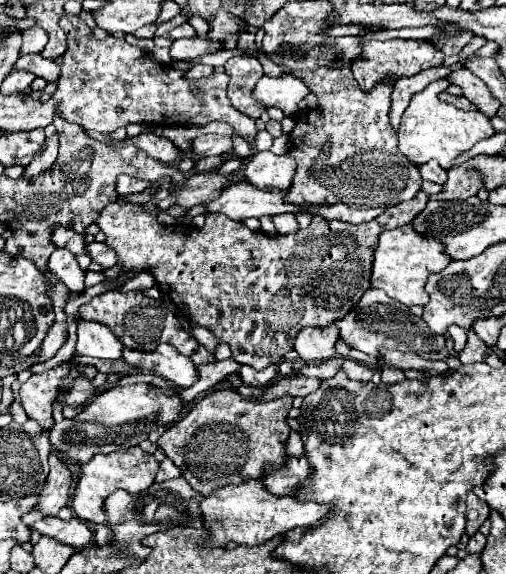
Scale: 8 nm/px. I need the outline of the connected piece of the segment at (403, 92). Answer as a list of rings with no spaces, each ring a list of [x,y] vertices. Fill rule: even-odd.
[[[463,64],[453,65],[453,67],[433,67],[427,71],[421,71],[419,75],[413,77],[403,77],[397,79],[393,85],[393,93],[391,93],[391,111],[389,111],[389,123],[393,127],[393,131],[399,131],[399,123],[401,123],[401,115],[409,105],[409,99],[423,91],[431,81],[435,79],[445,79],[453,69],[459,69]]]

